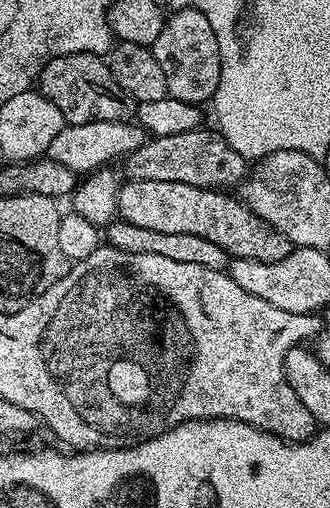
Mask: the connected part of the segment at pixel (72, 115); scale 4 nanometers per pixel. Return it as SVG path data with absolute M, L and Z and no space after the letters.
M69 54L56 56L38 74L37 89L56 108L60 108L63 119L69 125L88 124L89 122L124 122L133 119L136 103L112 76L105 57L96 54Z

